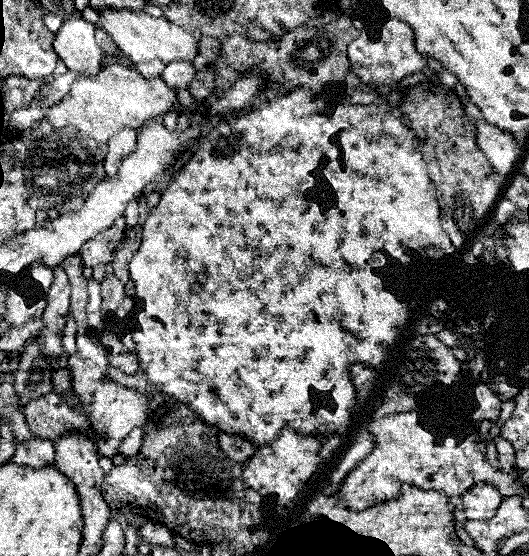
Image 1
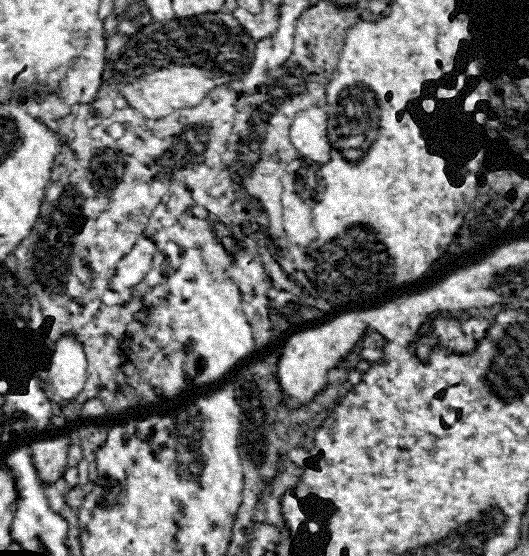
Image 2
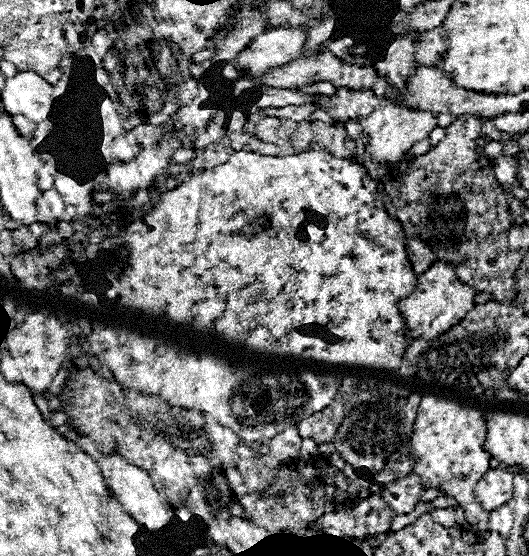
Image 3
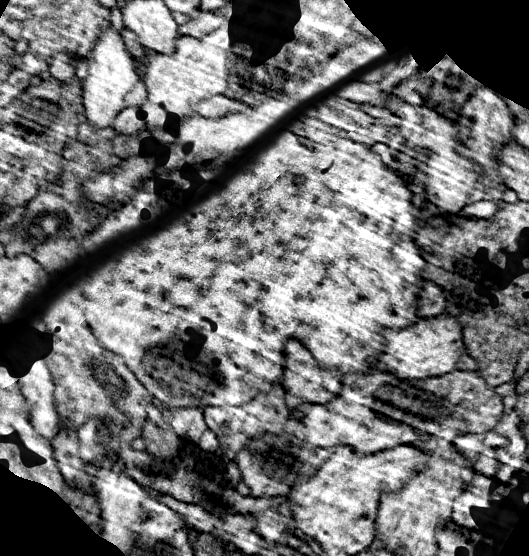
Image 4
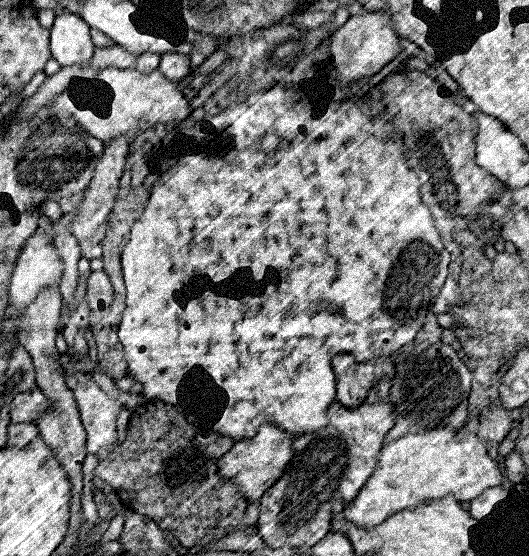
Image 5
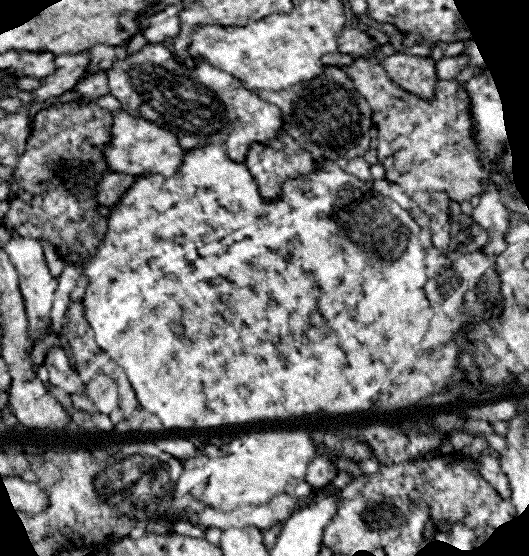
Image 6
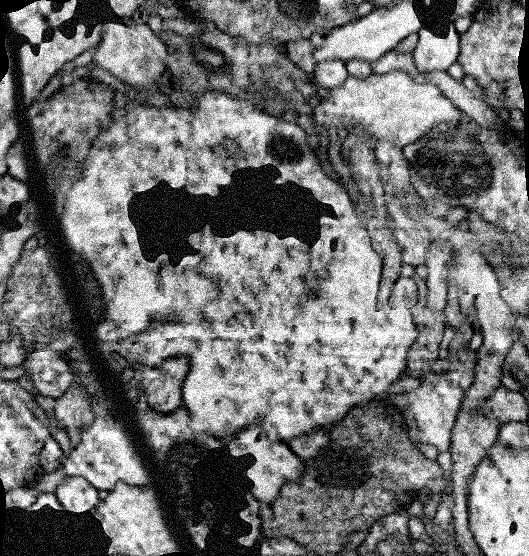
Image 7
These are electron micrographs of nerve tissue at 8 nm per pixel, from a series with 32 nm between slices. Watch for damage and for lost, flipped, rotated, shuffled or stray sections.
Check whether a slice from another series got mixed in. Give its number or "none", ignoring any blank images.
2

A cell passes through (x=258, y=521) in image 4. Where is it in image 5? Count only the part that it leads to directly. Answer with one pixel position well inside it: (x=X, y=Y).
(x=493, y=429)

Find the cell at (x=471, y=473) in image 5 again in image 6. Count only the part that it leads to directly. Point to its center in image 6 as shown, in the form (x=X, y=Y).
(x=280, y=51)

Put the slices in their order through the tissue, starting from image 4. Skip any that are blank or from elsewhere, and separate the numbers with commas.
4, 1, 3, 7, 5, 6

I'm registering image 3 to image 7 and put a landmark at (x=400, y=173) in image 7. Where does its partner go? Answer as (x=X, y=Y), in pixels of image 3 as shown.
(x=152, y=133)

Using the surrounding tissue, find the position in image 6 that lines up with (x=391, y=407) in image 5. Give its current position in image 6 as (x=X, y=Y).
(x=287, y=123)

